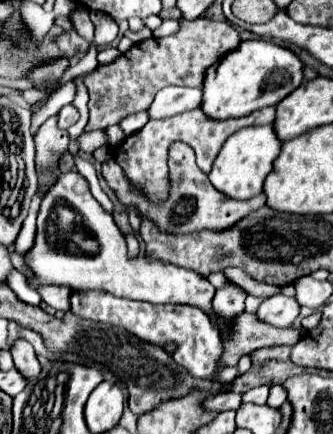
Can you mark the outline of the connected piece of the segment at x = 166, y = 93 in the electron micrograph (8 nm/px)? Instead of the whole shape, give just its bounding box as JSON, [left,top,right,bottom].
[146,86,202,120]

